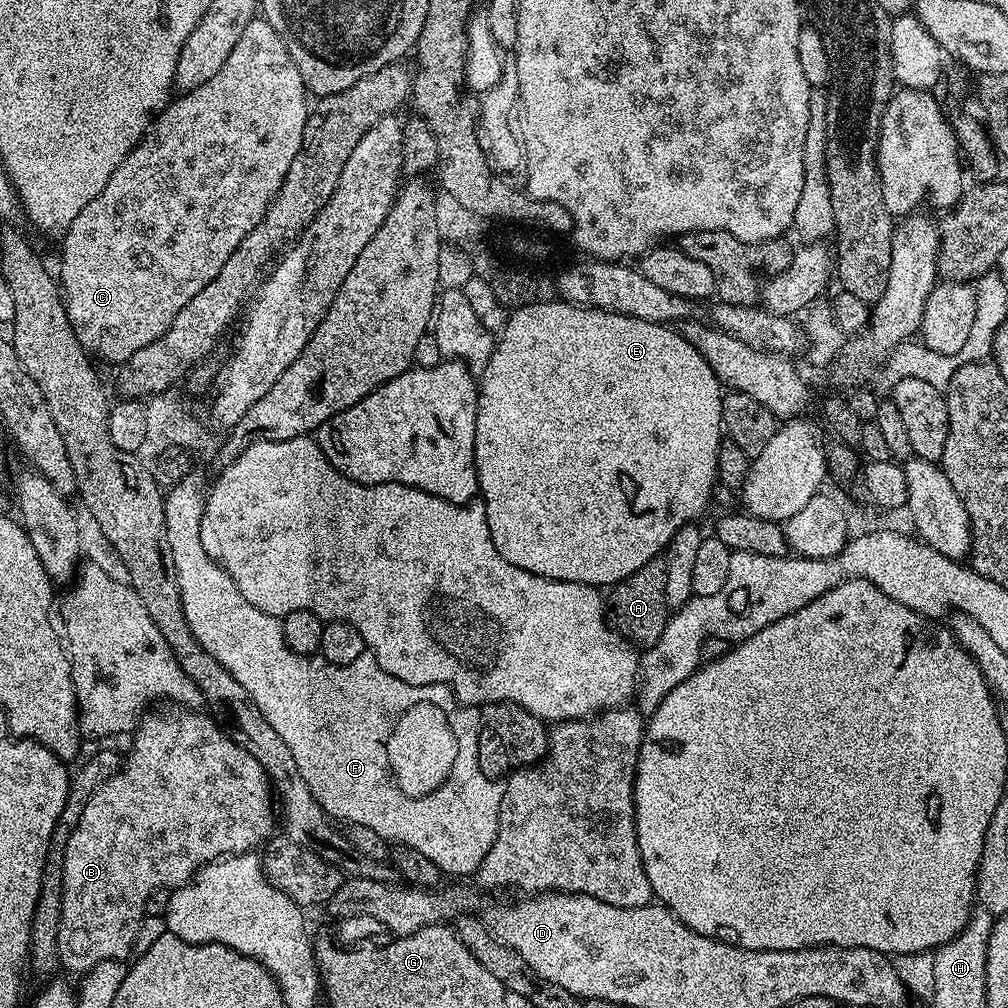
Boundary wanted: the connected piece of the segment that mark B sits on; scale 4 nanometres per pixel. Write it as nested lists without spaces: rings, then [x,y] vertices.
[[[184,706],[161,708],[164,708],[161,712],[148,710],[140,717],[130,736],[132,749],[129,750],[128,756],[126,752],[123,757],[120,771],[115,772],[105,784],[98,786],[94,794],[90,794],[90,802],[86,802],[76,823],[76,829],[66,842],[62,866],[62,918],[58,930],[58,954],[60,955],[60,968],[63,971],[83,974],[103,960],[127,961],[132,956],[132,947],[140,929],[140,922],[146,915],[144,910],[146,898],[150,898],[154,890],[171,889],[173,886],[187,884],[206,864],[213,864],[215,860],[222,860],[226,856],[238,856],[241,852],[259,849],[273,835],[272,827],[277,827],[278,816],[274,811],[274,792],[270,787],[266,770],[262,770],[258,758],[254,758],[242,746],[234,743],[211,715],[203,711],[202,713],[196,712],[200,710],[189,710]]]

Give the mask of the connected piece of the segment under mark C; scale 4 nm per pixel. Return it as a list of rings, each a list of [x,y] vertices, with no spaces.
[[[253,18],[246,26],[246,30],[242,30],[242,38],[234,42],[234,50],[230,50],[230,58],[222,62],[222,70],[218,70],[214,78],[202,82],[202,86],[177,95],[177,100],[173,99],[153,119],[148,131],[137,142],[130,155],[120,163],[118,170],[114,170],[114,174],[110,174],[110,182],[106,182],[106,190],[102,190],[102,194],[98,194],[94,202],[82,206],[78,218],[74,218],[74,222],[70,222],[70,226],[62,234],[64,245],[60,248],[58,283],[64,297],[64,309],[68,321],[72,323],[72,333],[76,336],[76,340],[84,351],[95,357],[97,361],[100,359],[113,366],[122,365],[135,352],[142,350],[142,346],[150,346],[150,342],[162,338],[174,322],[178,310],[182,310],[182,306],[186,306],[186,302],[190,302],[190,298],[194,298],[194,294],[198,294],[198,290],[202,290],[202,286],[206,286],[206,282],[210,282],[214,274],[222,270],[222,266],[226,266],[226,258],[230,258],[230,254],[238,250],[238,242],[242,242],[242,238],[246,238],[246,234],[250,234],[250,230],[254,230],[254,226],[262,222],[270,202],[279,194],[282,182],[286,178],[286,170],[290,170],[290,162],[294,162],[302,146],[310,104],[303,99],[302,74],[298,74],[298,66],[294,66],[294,58],[290,58],[283,42],[277,41],[276,36],[273,35],[274,31],[274,26],[270,26],[268,20]]]

